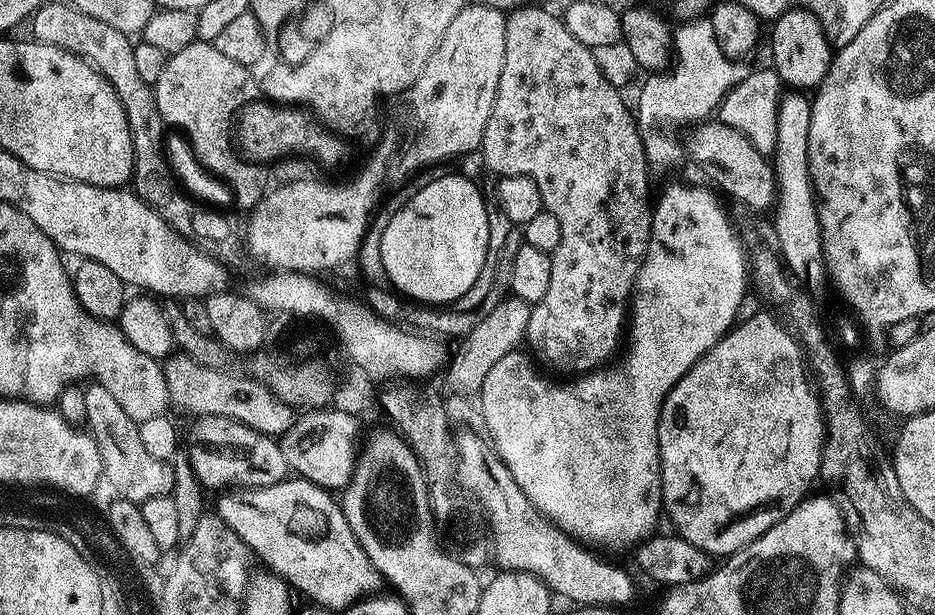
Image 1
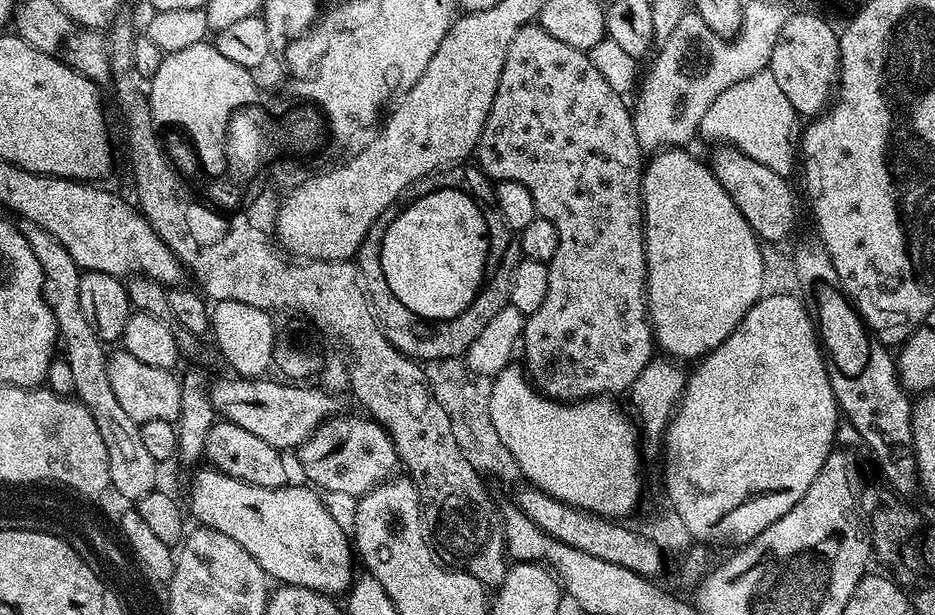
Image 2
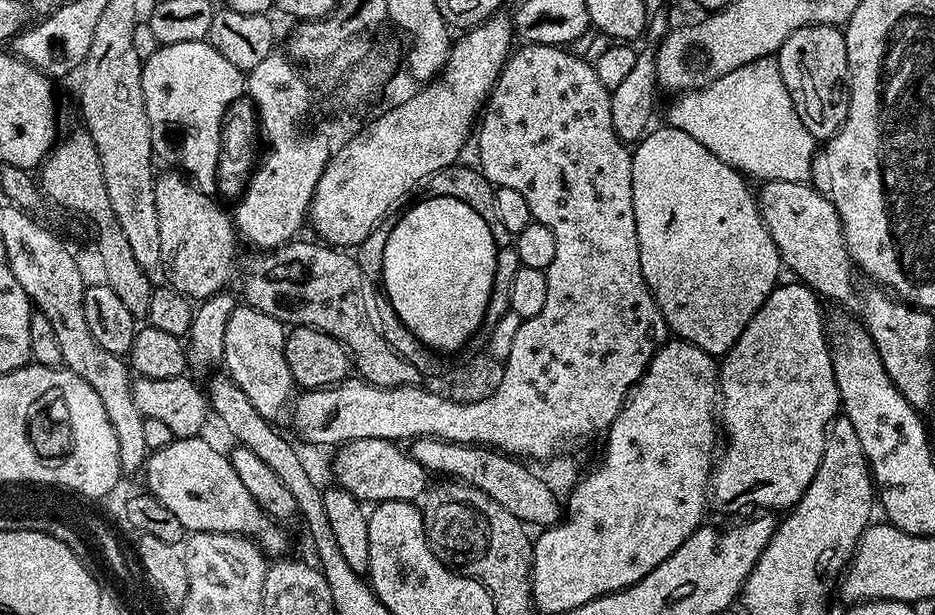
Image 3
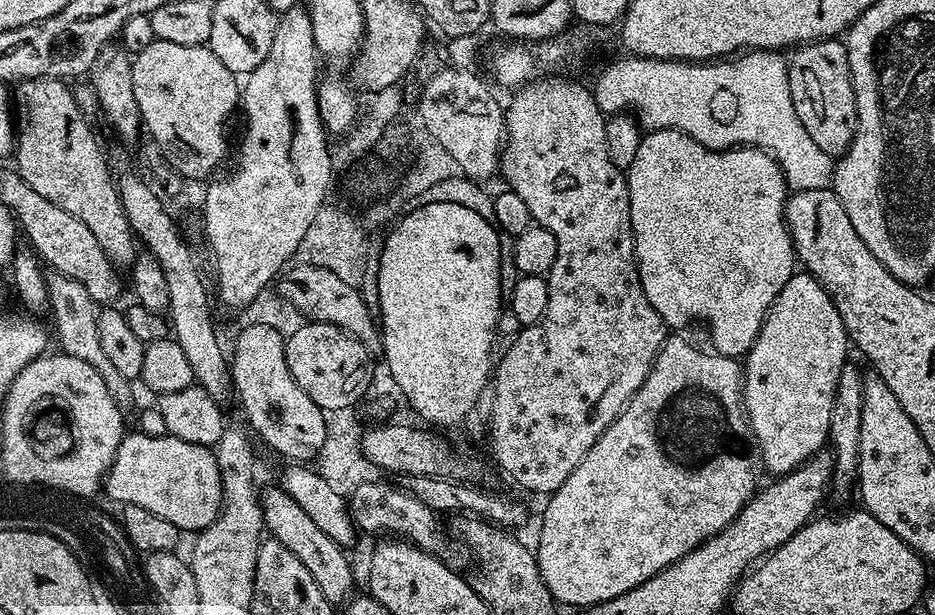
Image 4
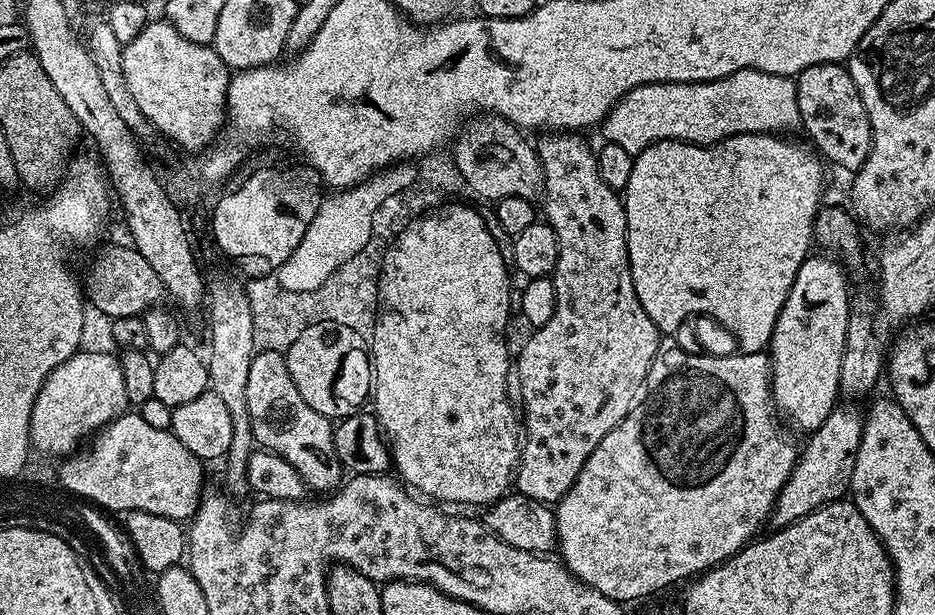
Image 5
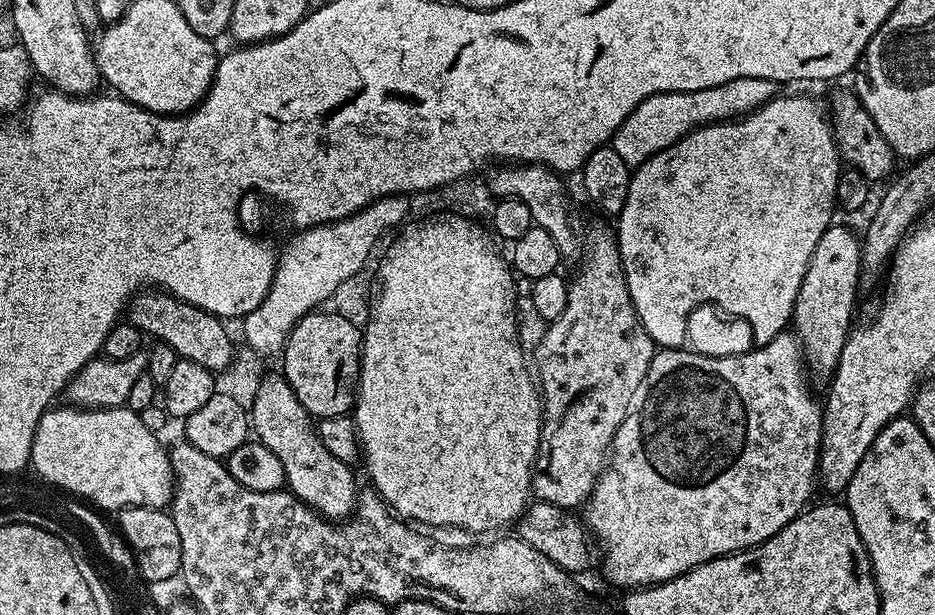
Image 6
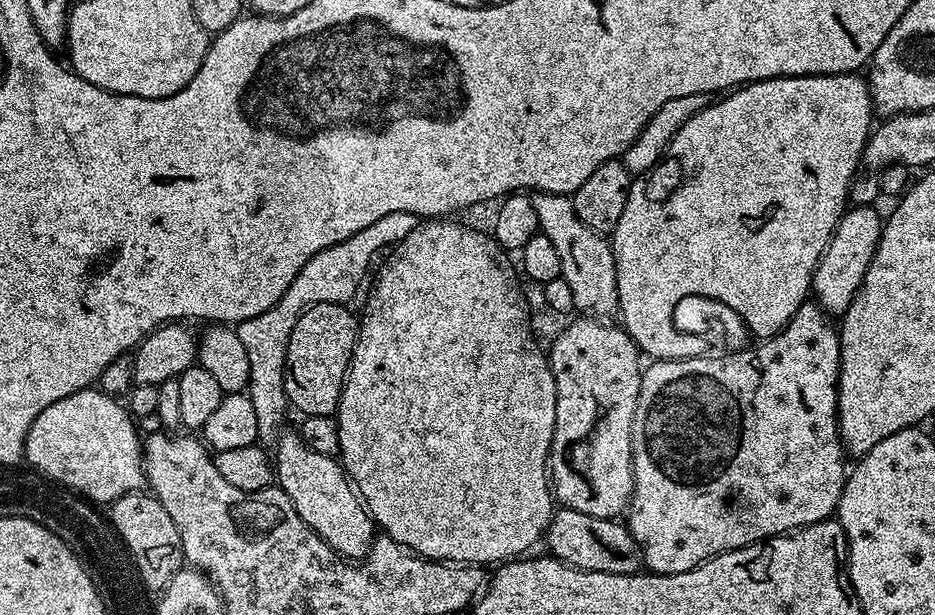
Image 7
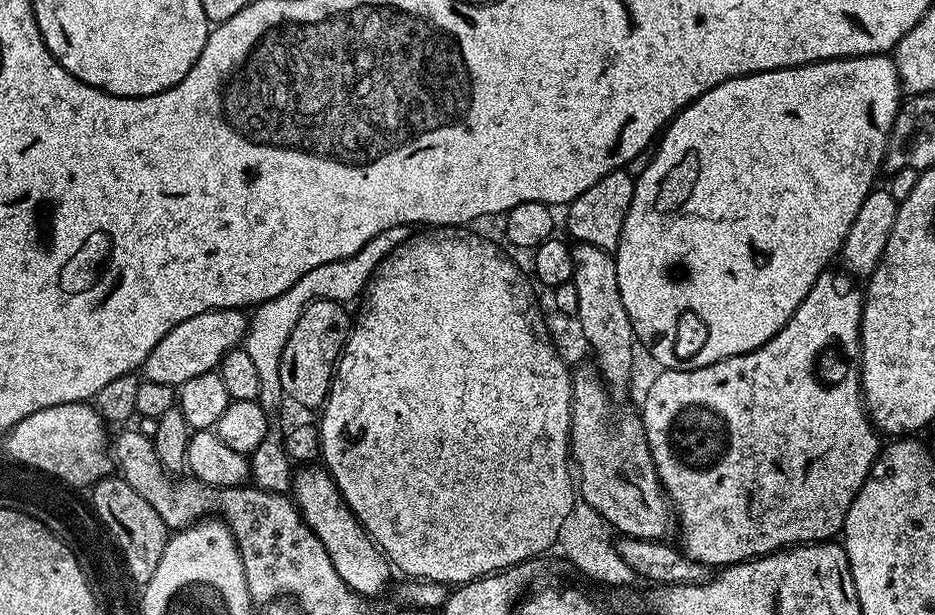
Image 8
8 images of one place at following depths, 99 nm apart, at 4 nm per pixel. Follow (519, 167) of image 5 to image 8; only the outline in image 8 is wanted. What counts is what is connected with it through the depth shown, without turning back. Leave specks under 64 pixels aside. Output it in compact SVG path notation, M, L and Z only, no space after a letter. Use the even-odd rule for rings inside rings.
M581 244L571 245L572 278L574 290L578 290L578 310L575 319L580 320L580 332L592 348L596 358L595 365L601 379L611 391L624 391L632 376L634 366L634 346L636 347L630 326L630 314L622 306L622 290L618 290L618 270L615 255L598 246Z

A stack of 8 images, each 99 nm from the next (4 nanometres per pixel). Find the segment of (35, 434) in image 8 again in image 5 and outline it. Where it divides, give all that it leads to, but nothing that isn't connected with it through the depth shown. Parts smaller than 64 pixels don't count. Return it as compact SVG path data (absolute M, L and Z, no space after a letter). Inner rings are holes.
M129 410L123 416L110 421L105 428L91 437L87 446L81 447L63 463L64 485L86 494L93 505L109 513L123 514L130 510L146 510L146 514L162 514L171 520L188 522L198 510L202 499L200 487L204 484L205 465L194 454L190 454L190 450L186 450L182 442L178 442L171 430L150 426L136 410Z

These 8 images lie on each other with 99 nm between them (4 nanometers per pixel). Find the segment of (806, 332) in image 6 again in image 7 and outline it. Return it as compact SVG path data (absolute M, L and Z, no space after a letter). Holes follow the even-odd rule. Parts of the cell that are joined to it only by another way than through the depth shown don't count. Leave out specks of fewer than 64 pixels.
M852 206L845 211L830 238L820 265L816 267L816 273L812 275L815 303L819 304L829 317L843 317L850 302L854 302L856 291L864 285L864 275L874 258L884 229L884 220L876 210L872 206Z

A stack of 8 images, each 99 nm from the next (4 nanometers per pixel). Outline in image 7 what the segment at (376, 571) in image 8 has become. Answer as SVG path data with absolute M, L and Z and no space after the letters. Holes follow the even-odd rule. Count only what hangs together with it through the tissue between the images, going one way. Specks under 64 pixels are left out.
M285 431L274 445L274 480L290 498L298 518L326 542L339 556L349 562L359 562L372 551L378 529L364 501L360 499L348 478L343 464L336 456L318 454L302 442L299 431ZM276 451L276 452L275 452Z

